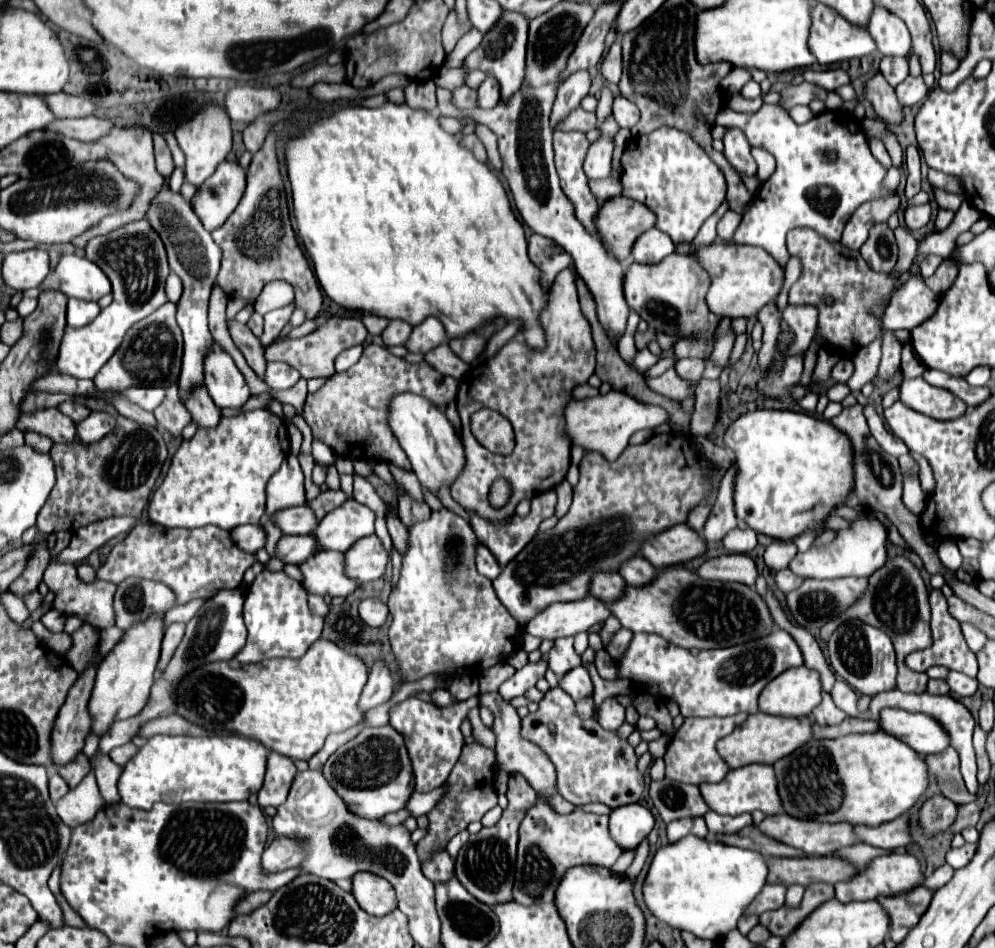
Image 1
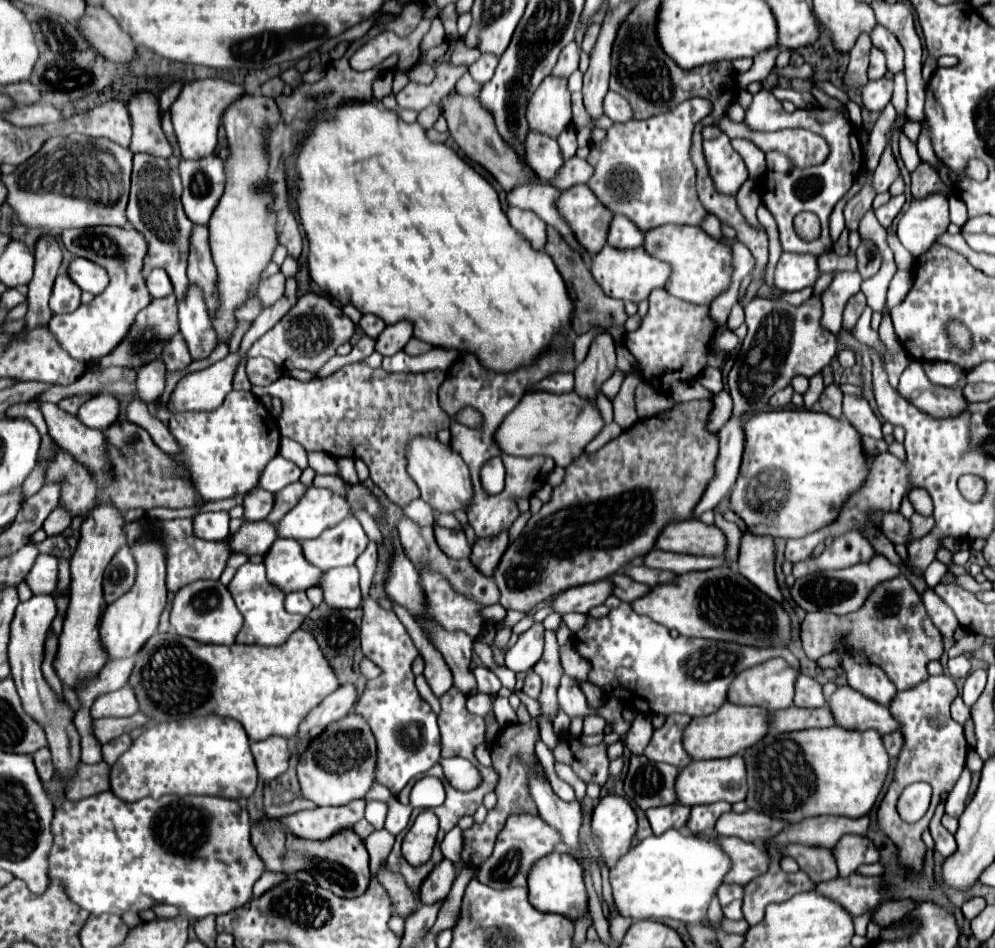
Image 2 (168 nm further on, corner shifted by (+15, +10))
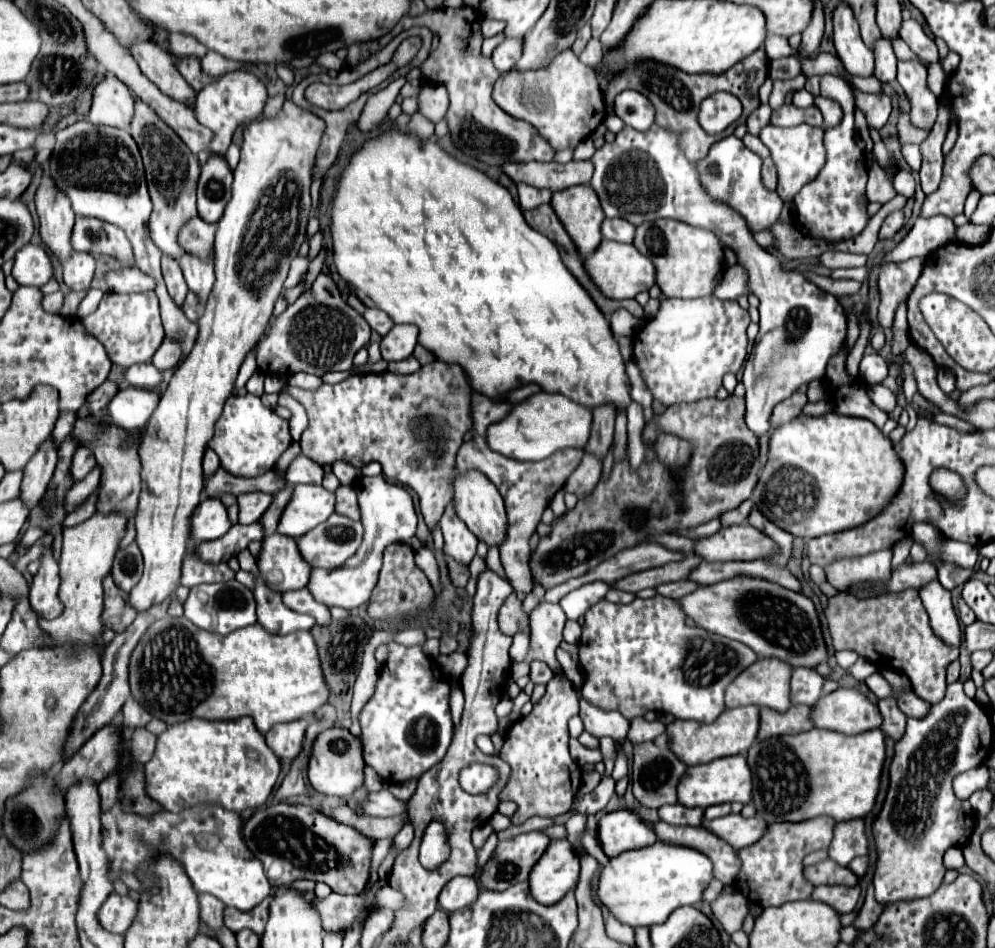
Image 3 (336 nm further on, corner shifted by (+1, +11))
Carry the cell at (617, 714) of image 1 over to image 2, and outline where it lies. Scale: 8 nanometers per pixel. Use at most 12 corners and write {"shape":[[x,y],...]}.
{"shape":[[598,714],[584,718],[584,734],[598,734],[606,720]]}

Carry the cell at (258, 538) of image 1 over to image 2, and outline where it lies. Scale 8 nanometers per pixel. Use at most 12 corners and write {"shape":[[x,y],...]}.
{"shape":[[202,512],[194,532],[204,540],[230,536],[228,512]]}

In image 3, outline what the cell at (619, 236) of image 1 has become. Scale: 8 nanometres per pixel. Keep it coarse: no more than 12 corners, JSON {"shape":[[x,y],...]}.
{"shape":[[594,189],[552,193],[550,205],[580,257],[602,241],[604,213]]}

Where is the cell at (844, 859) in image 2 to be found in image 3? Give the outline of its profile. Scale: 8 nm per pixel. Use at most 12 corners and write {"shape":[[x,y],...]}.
{"shape":[[864,821],[834,825],[828,857],[848,865],[868,855]]}

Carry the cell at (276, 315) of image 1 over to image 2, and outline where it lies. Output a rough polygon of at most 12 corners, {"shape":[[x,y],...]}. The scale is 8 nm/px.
{"shape":[[284,274],[270,276],[260,284],[262,308],[284,296]]}

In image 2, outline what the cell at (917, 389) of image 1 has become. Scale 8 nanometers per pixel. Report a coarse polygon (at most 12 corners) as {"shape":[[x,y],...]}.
{"shape":[[912,360],[898,392],[934,418],[966,408],[958,386],[932,384],[922,364]]}

